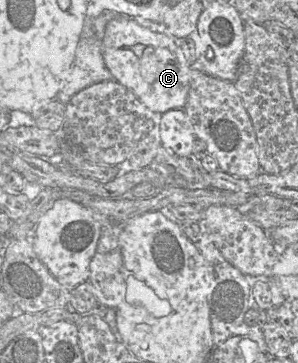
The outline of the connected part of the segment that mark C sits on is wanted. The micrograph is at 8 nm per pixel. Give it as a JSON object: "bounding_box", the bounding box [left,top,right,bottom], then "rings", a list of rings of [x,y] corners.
{"bounding_box":[101,16,191,114],"rings":[[[115,16],[105,27],[101,52],[113,80],[131,90],[148,109],[163,114],[185,107],[191,85],[191,66],[178,43],[168,35],[140,25],[134,19]]]}

